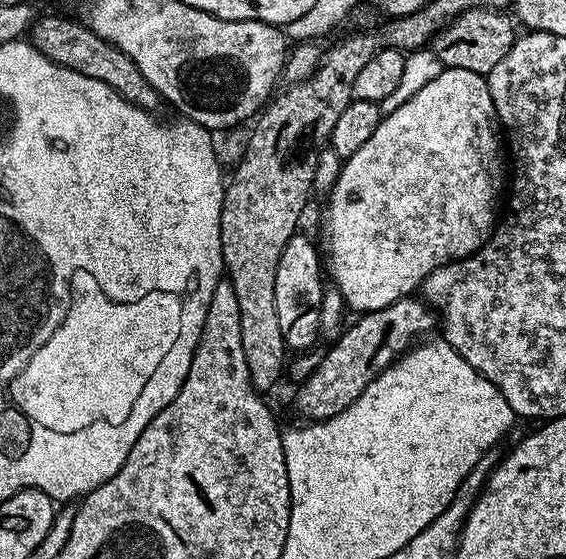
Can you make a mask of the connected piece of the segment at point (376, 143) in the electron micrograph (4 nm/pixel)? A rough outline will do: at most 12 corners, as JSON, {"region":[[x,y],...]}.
{"region":[[445,67],[345,159],[328,274],[354,312],[494,233],[483,75]]}

